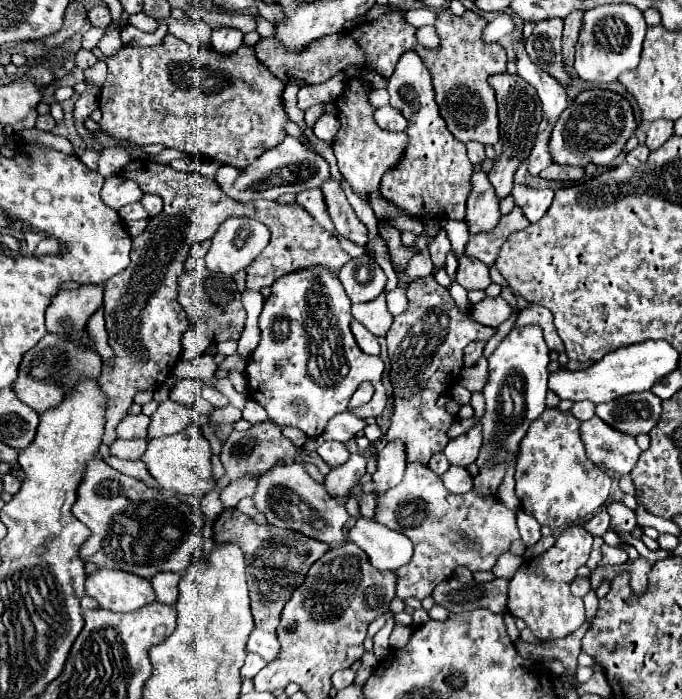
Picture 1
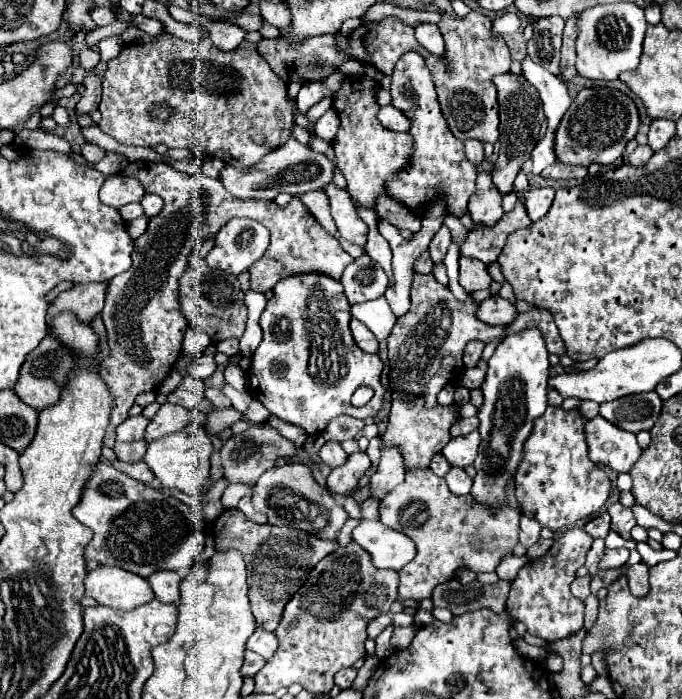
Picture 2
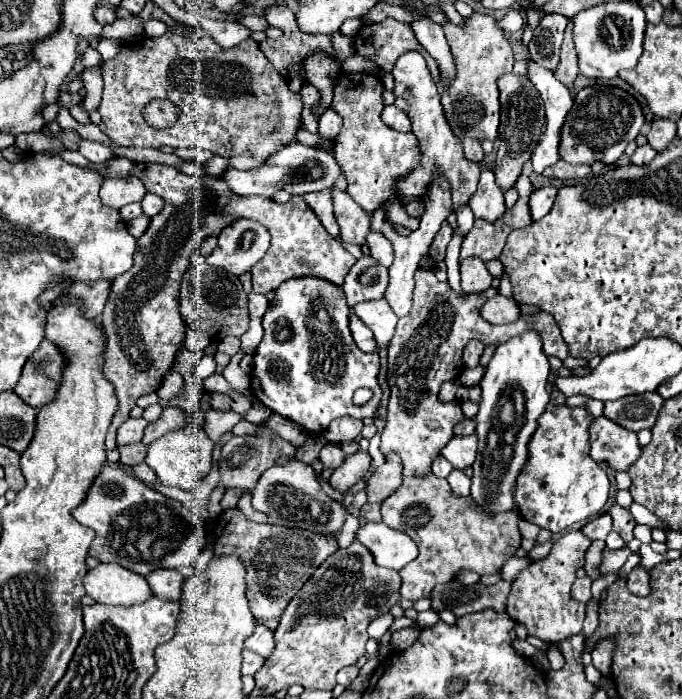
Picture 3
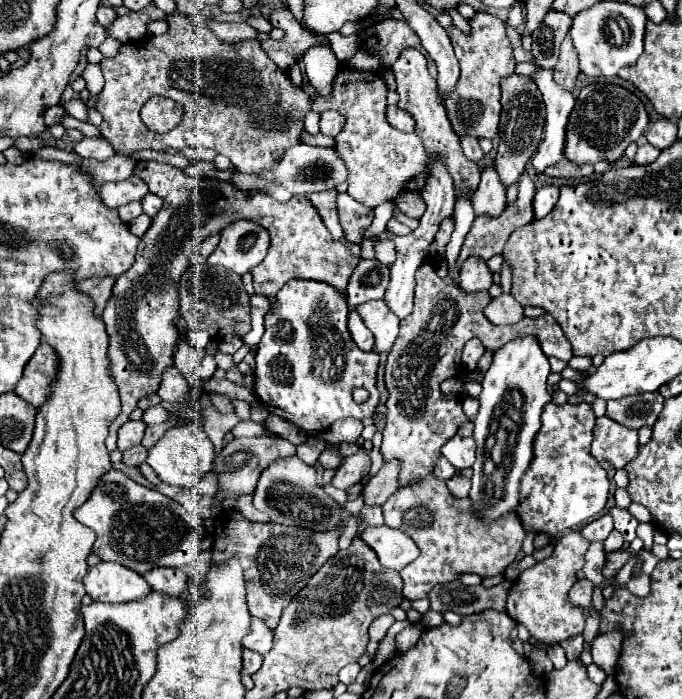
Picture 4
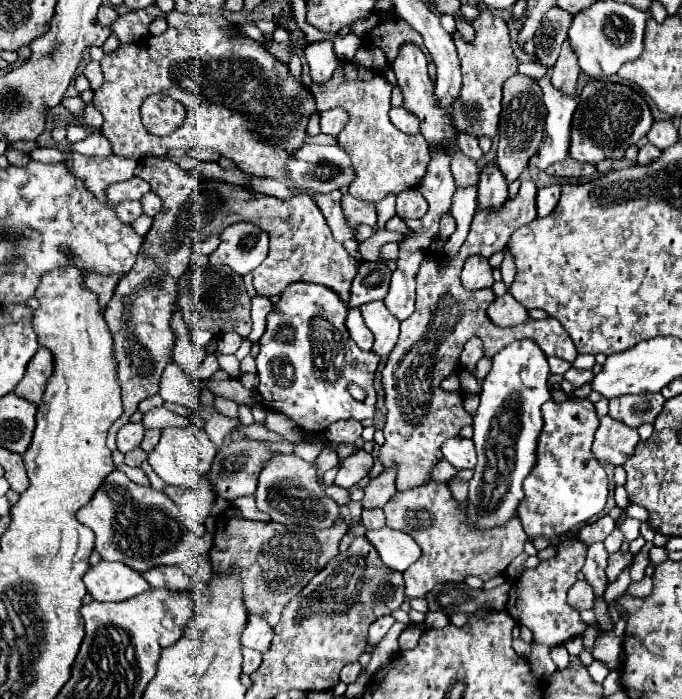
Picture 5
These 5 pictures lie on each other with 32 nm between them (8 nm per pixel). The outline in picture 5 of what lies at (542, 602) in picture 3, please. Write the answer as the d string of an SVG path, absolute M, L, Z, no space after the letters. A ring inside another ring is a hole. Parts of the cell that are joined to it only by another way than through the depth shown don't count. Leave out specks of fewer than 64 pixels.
M572 534L570 538L562 540L556 546L556 556L540 562L534 570L524 570L522 576L510 588L510 598L508 598L506 610L518 624L526 626L534 634L534 644L532 644L528 662L530 662L532 674L540 680L546 680L556 670L556 666L550 658L550 648L570 640L572 636L580 636L586 628L584 620L580 618L580 612L574 610L566 602L566 592L576 582L578 570L582 570L582 566L584 566L586 548L588 546L576 534Z

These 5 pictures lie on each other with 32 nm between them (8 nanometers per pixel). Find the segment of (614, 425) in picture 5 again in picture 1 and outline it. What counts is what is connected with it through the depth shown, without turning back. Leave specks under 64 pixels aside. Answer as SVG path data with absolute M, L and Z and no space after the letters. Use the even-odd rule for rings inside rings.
M598 416L580 422L580 438L592 464L618 474L630 474L642 452L634 436L612 432Z

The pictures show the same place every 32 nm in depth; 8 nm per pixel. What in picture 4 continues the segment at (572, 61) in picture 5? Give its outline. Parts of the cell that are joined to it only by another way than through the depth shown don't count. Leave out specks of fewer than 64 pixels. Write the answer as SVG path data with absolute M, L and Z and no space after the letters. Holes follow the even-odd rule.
M566 34L564 42L562 42L562 48L560 48L560 60L558 60L556 68L554 68L554 80L558 84L564 84L564 88L574 90L574 82L576 82L578 74L580 74L578 56L576 56L572 38Z

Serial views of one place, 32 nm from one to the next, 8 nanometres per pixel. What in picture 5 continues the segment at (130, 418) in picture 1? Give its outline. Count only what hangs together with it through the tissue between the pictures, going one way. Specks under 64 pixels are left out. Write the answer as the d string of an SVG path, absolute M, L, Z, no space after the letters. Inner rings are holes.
M128 422L118 430L118 450L128 452L142 442L144 424L142 422Z

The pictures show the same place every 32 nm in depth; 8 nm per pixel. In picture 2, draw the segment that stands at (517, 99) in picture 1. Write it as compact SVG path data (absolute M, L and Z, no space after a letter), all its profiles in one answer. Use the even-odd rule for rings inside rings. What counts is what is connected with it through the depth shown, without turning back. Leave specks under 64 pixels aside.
M510 72L498 74L492 78L492 84L498 90L498 104L500 104L500 154L492 170L492 182L504 196L512 192L516 172L520 172L522 164L528 160L532 148L536 146L538 130L540 124L544 122L544 112L536 88L532 88L528 80L524 80L524 76L516 76Z

